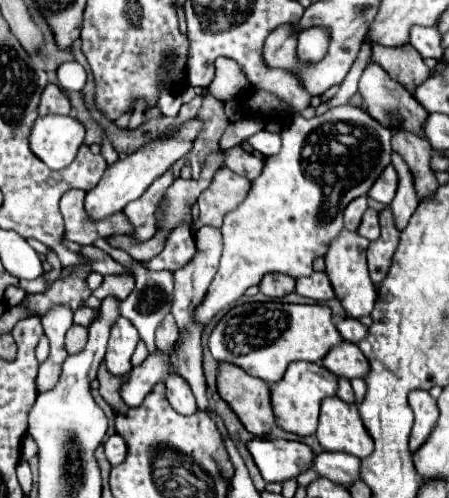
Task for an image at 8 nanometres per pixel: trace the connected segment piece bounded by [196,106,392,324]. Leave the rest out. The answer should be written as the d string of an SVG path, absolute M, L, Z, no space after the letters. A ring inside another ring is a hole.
M352 106L330 108L326 114L310 120L298 114L286 116L280 138L280 152L264 160L262 174L252 182L242 204L224 214L224 250L208 294L202 306L196 308L196 322L200 324L208 324L250 286L260 284L264 274L280 272L292 278L310 276L314 258L324 256L328 244L344 228L342 212L346 204L366 196L392 158L392 132L376 124L362 108L358 108L356 118ZM344 130L348 130L348 134L340 136ZM312 140L328 144L340 142L340 152L312 152Z

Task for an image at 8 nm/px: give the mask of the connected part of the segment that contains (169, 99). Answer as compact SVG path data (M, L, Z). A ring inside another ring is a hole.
M166 88L160 92L160 100L158 100L158 108L164 116L176 116L178 110L180 110L182 102L180 102L180 96L176 94L170 94Z

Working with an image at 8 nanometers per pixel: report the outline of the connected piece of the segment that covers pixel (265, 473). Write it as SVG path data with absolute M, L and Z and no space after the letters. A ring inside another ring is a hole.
M252 438L248 442L248 452L266 482L296 478L310 468L314 458L314 452L306 444L284 438Z

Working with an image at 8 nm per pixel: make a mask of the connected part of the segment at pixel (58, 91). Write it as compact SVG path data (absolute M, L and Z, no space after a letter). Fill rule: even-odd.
M48 84L42 92L42 100L38 106L38 114L70 114L72 106L68 96L62 92L62 88L58 84Z

